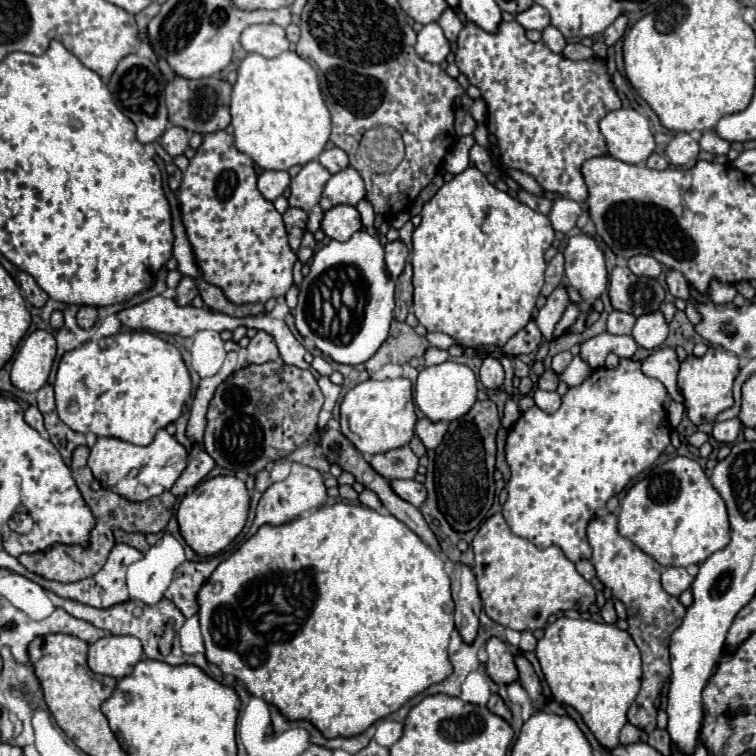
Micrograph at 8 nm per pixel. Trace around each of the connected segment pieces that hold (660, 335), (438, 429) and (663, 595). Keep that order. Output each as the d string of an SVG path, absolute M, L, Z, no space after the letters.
M660 312L640 316L632 330L634 342L646 350L654 350L662 346L666 336L668 336L668 324L664 322L664 316Z
M422 418L422 420L416 422L416 434L420 436L420 440L426 446L426 450L434 450L442 442L442 438L446 434L446 428L448 428L446 422L434 424L428 418Z
M602 510L598 512L590 524L588 524L588 542L592 546L592 558L590 562L596 568L598 578L606 588L612 590L612 596L616 600L622 600L626 610L628 610L628 632L636 646L642 652L642 690L632 702L628 710L628 722L634 724L636 728L642 728L644 732L652 732L656 728L656 706L654 700L660 694L664 682L670 676L670 658L668 658L668 642L670 634L680 626L686 608L680 604L678 598L670 596L668 592L662 590L660 586L660 570L662 566L644 554L638 546L634 546L630 540L618 534L616 528L618 520L616 514Z

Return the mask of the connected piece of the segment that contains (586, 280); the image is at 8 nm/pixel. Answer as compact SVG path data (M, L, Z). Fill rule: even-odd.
M586 234L572 236L562 254L566 260L568 284L582 294L584 302L592 304L608 284L604 254L598 250L594 238Z

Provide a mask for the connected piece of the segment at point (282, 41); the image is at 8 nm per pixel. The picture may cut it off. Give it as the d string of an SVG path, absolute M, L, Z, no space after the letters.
M256 24L248 26L240 38L246 52L256 52L264 58L276 58L288 50L290 42L282 26L276 24Z

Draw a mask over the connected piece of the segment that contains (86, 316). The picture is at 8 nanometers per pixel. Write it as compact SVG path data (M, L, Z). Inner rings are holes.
M80 306L76 318L78 318L78 326L84 328L84 330L88 330L88 328L92 328L96 324L98 310L94 306Z

